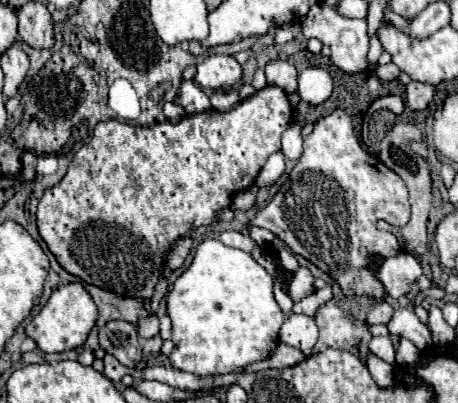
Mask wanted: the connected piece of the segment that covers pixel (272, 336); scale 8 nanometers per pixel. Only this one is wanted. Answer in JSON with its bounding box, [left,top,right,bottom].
[166,240,286,376]

